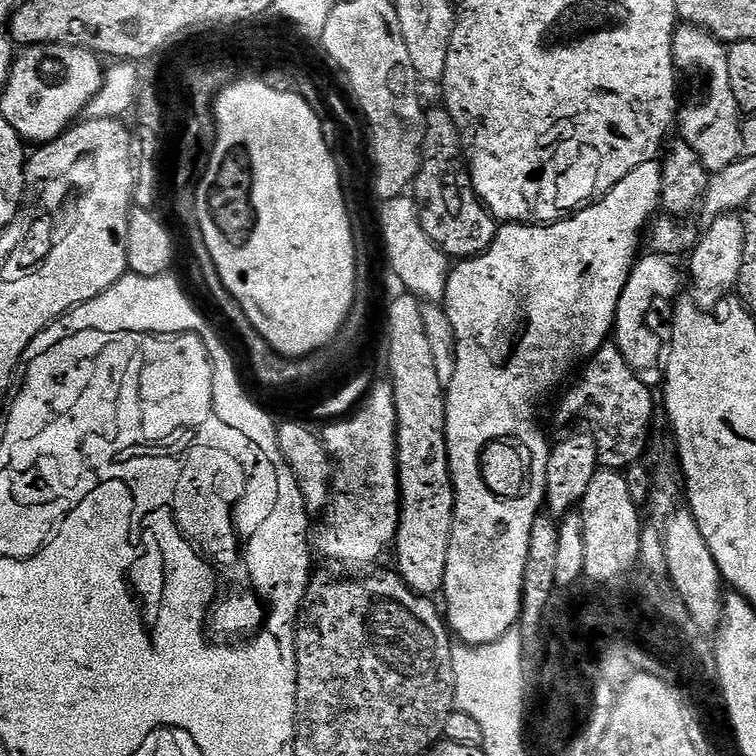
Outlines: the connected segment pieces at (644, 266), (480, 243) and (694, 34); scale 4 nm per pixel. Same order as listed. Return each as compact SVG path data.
M641 255L637 259L635 266L632 267L630 278L620 295L616 311L614 343L616 349L622 354L622 358L626 358L630 370L634 370L634 374L638 374L638 378L647 388L656 390L664 383L662 357L666 352L666 344L665 341L660 341L659 334L648 325L648 315L655 310L656 304L662 303L663 300L673 299L672 301L675 301L681 295L681 293L679 294L680 272L676 269L677 261L673 257L647 255Z
M429 107L424 114L424 146L420 171L414 181L414 199L420 211L422 230L426 230L430 242L441 248L445 256L457 261L483 256L498 231L496 217L485 208L474 190L464 155L460 132L447 108Z
M681 23L672 36L672 61L677 69L684 72L701 72L708 83L708 89L701 100L679 109L679 123L684 123L682 139L692 147L694 154L702 162L709 174L726 170L744 155L742 150L742 130L744 120L742 113L730 90L730 66L728 65L728 48L723 40L711 36L705 28L693 24Z

